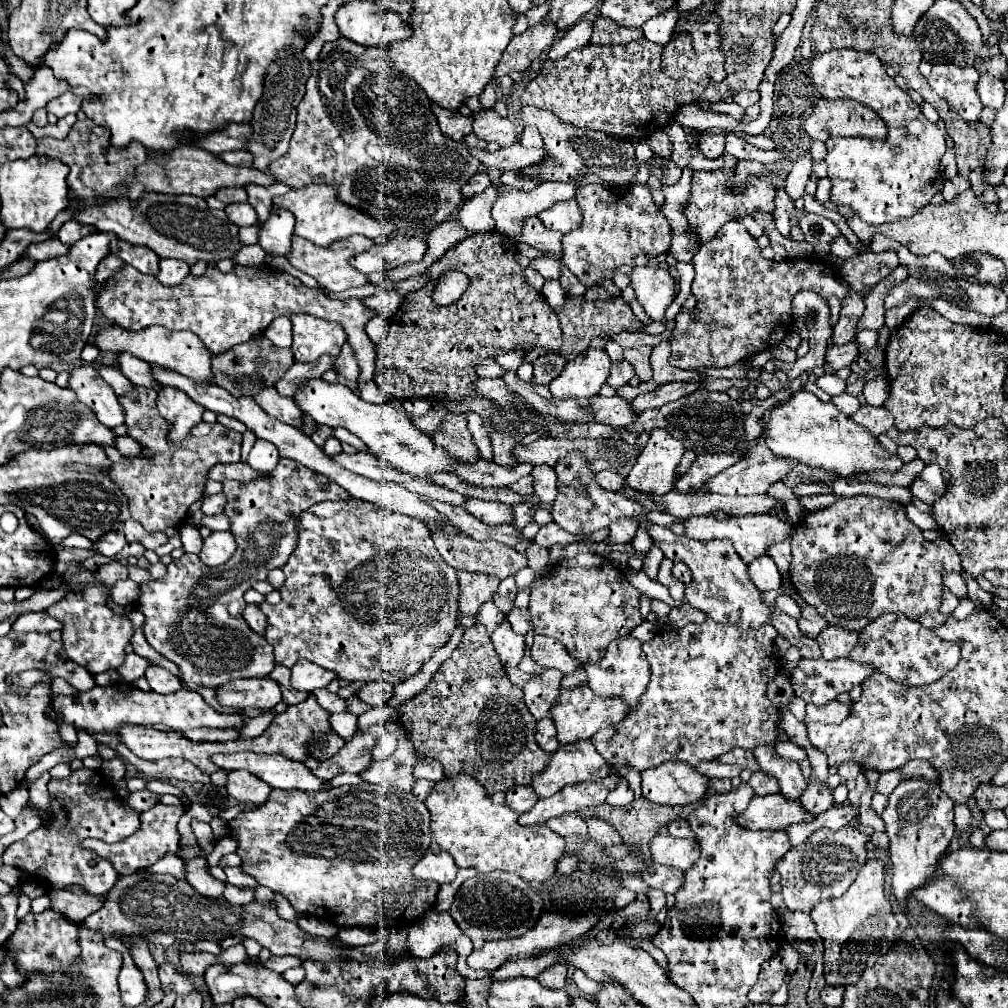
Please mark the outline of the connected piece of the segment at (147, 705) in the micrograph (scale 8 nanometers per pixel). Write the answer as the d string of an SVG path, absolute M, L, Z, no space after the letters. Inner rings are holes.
M118 681L108 687L96 685L90 691L80 691L76 695L56 695L52 693L50 709L56 713L62 713L62 723L72 725L76 731L86 731L92 735L108 735L116 733L120 725L166 725L174 731L194 729L194 727L214 727L214 729L228 729L228 727L240 727L242 715L226 715L212 709L198 693L180 689L172 695L160 695L156 691L140 691L134 685L124 685L124 681Z

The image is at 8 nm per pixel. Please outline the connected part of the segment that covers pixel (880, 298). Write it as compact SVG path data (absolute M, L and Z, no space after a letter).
M896 269L896 275L900 279L894 279L894 277L886 277L884 281L880 281L872 291L870 295L864 299L866 303L866 311L864 315L860 317L858 321L858 327L856 327L856 333L862 331L862 329L874 329L878 331L882 325L884 325L884 297L890 293L890 289L902 281L902 271Z

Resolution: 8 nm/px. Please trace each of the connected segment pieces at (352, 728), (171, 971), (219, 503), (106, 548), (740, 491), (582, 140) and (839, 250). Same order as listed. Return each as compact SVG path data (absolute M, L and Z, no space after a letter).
M334 713L330 715L330 725L332 729L342 737L342 739L352 739L356 733L356 721L358 717L352 713Z
M162 963L158 967L158 977L160 977L160 987L162 987L162 993L168 995L168 993L176 993L176 995L188 995L194 985L192 985L192 979L182 975L178 971L176 965L170 965L170 963Z
M216 493L216 495L208 495L202 503L202 513L204 515L216 515L216 513L224 513L224 505L226 505L226 497L224 493Z
M110 531L110 533L106 533L102 539L100 539L100 545L98 545L98 551L102 553L102 555L106 555L106 557L116 557L120 551L122 551L122 547L126 545L126 537L124 537L124 533L120 533L120 531Z
M760 437L760 445L748 457L706 481L704 489L720 495L760 495L766 493L772 483L780 481L792 465L796 465L796 461L776 457L766 447L764 437Z
M524 107L520 111L524 125L536 125L542 139L544 139L544 151L548 157L544 157L544 165L532 165L522 170L525 176L536 175L540 181L572 181L578 175L596 175L606 185L628 185L628 181L636 175L636 159L634 159L634 147L630 141L616 139L606 133L578 129L572 125L560 123L558 117L554 117L550 111L536 109L536 107Z
M840 235L832 241L832 255L840 257L840 259L850 259L854 255L860 255L860 251L856 247L852 247L844 235Z

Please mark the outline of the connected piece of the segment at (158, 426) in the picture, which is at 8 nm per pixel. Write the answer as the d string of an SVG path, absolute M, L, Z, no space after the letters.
M136 387L134 391L120 397L126 415L128 435L140 443L140 447L148 449L142 455L148 455L150 461L138 463L114 463L110 469L112 481L126 493L130 501L132 519L144 525L146 531L166 531L168 527L180 527L188 519L188 507L202 497L202 487L206 481L206 473L216 463L236 463L240 461L242 433L224 427L222 423L200 423L192 429L192 437L184 441L184 445L172 445L166 439L164 419L156 413L156 397L154 389Z

